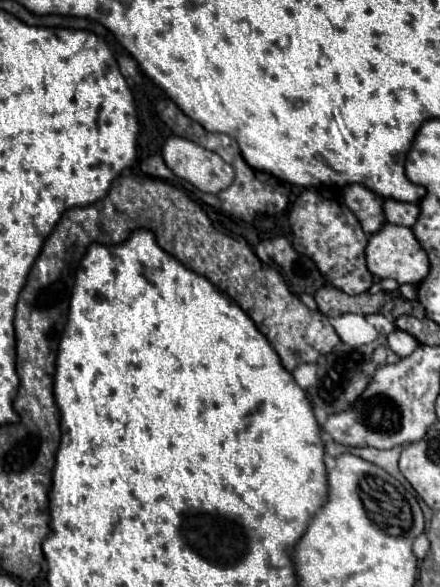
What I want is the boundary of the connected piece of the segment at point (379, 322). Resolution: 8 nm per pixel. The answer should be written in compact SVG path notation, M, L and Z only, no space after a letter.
M370 314L370 316L366 316L366 320L368 320L382 336L388 336L390 332L396 330L394 320L392 320L392 318L386 318L386 316L382 316L382 314Z

